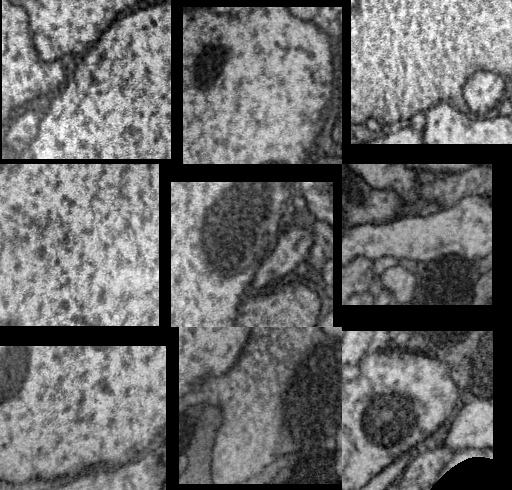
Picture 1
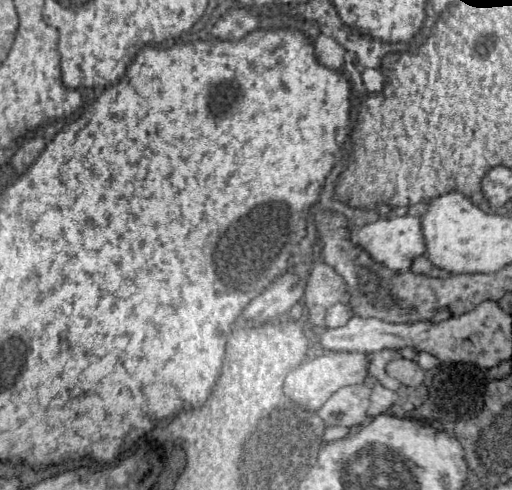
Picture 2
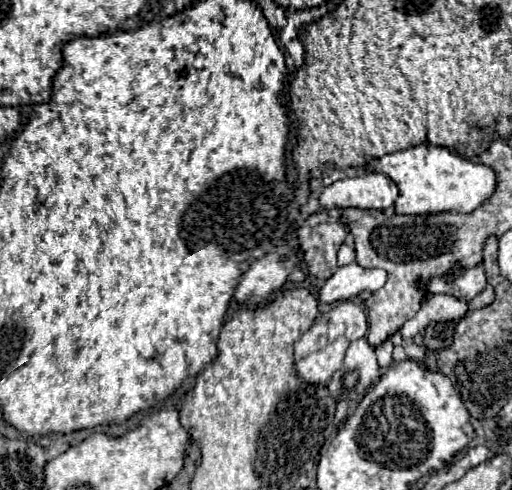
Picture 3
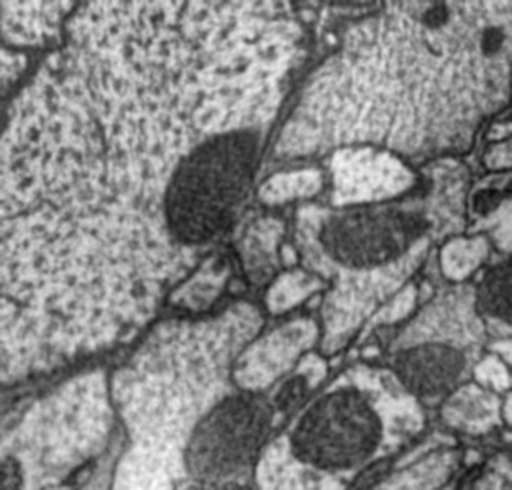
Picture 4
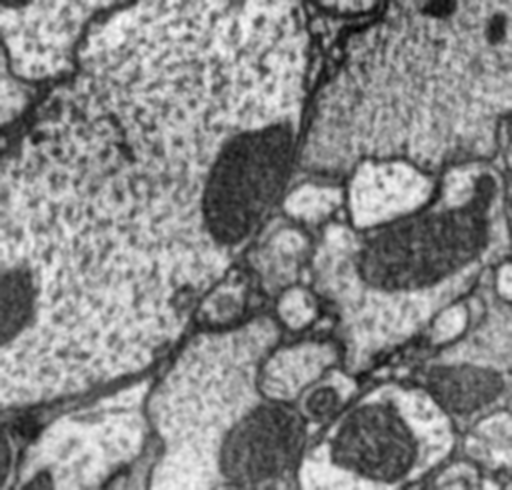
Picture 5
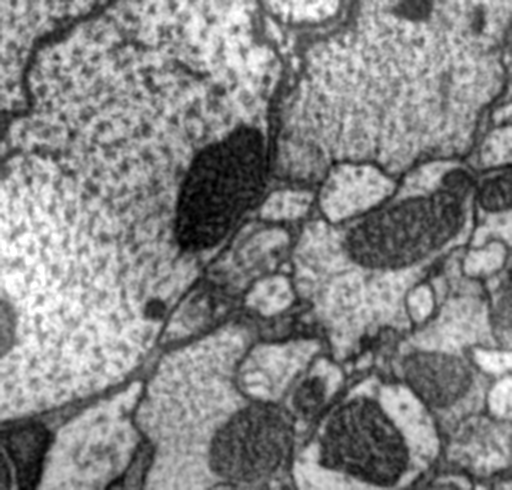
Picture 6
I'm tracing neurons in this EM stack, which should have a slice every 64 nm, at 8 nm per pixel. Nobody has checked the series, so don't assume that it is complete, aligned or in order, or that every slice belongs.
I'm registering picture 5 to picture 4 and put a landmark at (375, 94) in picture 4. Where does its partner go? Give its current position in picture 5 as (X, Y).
(385, 99)

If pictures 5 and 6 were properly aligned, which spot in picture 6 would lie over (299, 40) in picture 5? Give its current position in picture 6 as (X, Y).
(252, 45)

